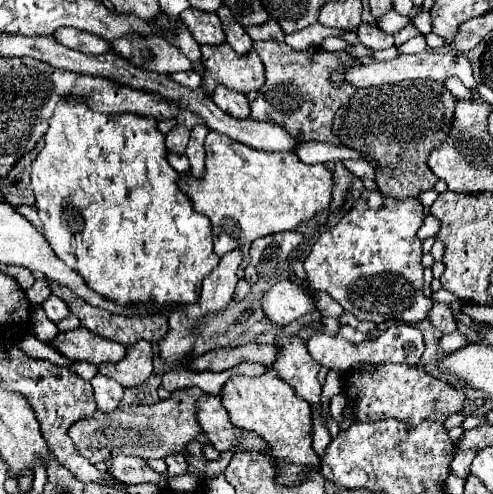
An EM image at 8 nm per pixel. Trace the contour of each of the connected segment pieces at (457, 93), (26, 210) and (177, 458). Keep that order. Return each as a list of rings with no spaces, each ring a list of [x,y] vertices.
[[[448,78],[444,80],[444,88],[450,90],[454,94],[454,98],[468,98],[470,96],[470,90],[464,88],[464,84],[458,80],[458,78]]]
[[[20,206],[16,208],[28,222],[32,222],[36,228],[42,228],[42,222],[40,222],[40,216],[38,216],[38,210],[36,206]]]
[[[168,454],[164,458],[166,462],[166,474],[168,476],[178,476],[178,474],[186,474],[186,458],[184,454]]]

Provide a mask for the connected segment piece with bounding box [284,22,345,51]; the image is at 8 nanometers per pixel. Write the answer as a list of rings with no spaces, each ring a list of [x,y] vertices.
[[[320,23],[310,25],[304,30],[294,32],[285,36],[285,42],[295,50],[305,50],[311,47],[319,47],[324,38],[329,36],[342,36],[342,29],[329,28]]]

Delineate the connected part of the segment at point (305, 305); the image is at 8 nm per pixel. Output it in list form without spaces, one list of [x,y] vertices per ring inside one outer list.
[[[292,280],[276,282],[262,298],[262,310],[274,324],[290,324],[292,320],[316,310],[312,296]]]

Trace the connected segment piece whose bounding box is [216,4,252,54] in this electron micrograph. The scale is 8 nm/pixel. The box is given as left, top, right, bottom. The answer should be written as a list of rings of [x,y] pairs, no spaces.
[[[222,4],[216,14],[220,16],[222,20],[222,28],[224,28],[224,34],[226,34],[226,42],[238,52],[238,54],[246,54],[252,50],[252,40],[250,36],[246,34],[244,26],[240,26],[240,22],[236,22],[232,18],[232,12]]]

